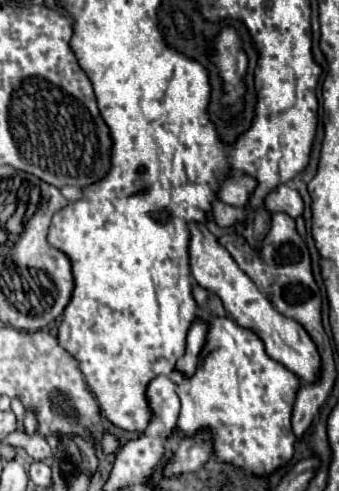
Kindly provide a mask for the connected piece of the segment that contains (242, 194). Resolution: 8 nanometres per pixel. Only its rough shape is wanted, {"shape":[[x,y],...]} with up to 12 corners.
{"shape":[[246,175],[222,181],[218,199],[246,207],[256,181]]}

